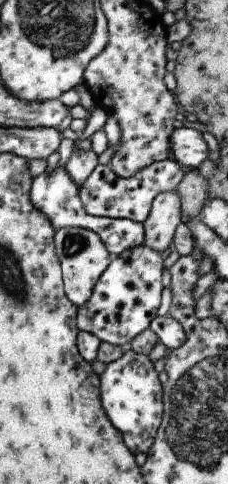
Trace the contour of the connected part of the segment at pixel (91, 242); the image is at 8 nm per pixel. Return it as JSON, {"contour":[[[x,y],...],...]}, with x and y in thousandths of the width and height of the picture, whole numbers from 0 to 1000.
{"contour":[[[272,469],[241,479],[241,519],[268,539],[276,589],[289,612],[338,632],[355,634],[404,607],[421,581],[465,558],[491,537],[491,527],[408,475],[342,469]]]}

